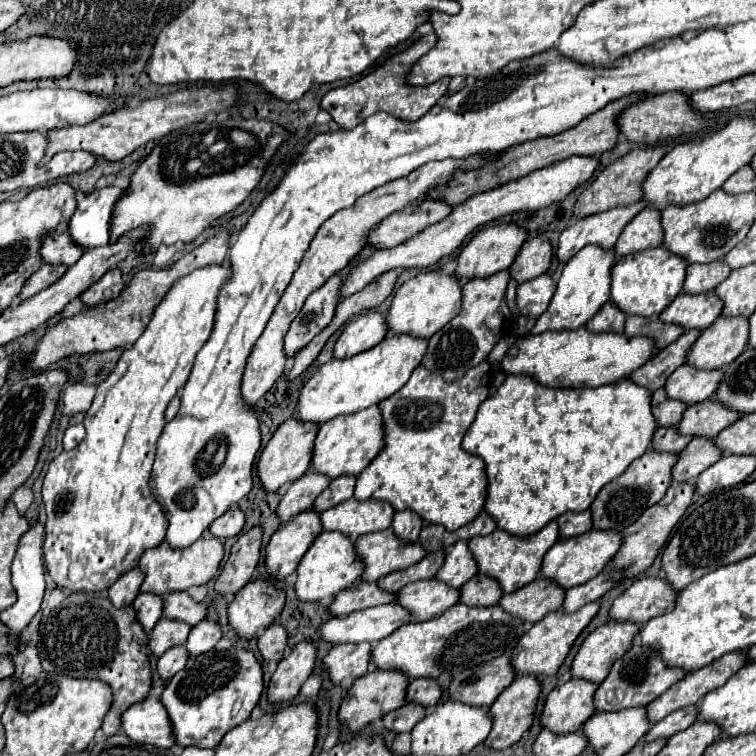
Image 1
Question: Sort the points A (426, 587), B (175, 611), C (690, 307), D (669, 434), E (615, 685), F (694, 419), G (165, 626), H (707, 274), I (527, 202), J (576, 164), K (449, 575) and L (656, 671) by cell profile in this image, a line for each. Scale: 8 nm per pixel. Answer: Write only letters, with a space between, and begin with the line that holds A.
A
B
C
D
E L
F
G
H
I J
K

